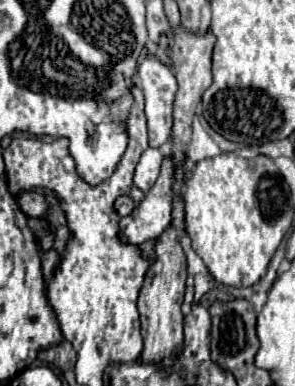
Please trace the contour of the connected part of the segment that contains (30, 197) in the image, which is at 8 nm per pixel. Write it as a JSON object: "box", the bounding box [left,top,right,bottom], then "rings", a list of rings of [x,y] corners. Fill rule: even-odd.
{"box":[17,193,47,217],"rings":[[[23,193],[17,197],[23,213],[27,217],[45,217],[47,211],[47,203],[43,201],[43,195],[39,193]]]}

